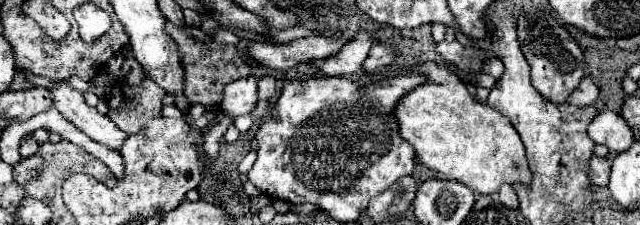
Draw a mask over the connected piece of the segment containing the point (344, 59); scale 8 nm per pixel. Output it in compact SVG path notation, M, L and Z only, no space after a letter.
M358 33L350 43L346 43L340 53L334 57L316 61L316 69L322 73L322 77L352 77L360 71L362 61L368 57L368 51L372 47L374 39L368 33Z

